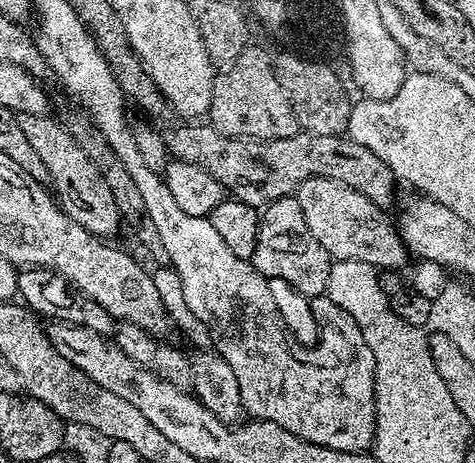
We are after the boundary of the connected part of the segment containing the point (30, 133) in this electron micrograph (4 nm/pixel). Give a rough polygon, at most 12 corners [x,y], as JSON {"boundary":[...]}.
{"boundary":[[49,113],[18,123],[63,212],[98,238],[123,225],[112,188]]}

